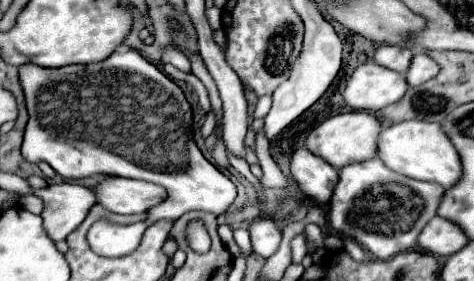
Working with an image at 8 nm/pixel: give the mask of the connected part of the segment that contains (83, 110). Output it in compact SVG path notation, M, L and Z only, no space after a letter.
M116 50L112 56L98 64L78 64L64 68L40 68L32 64L18 66L20 84L28 98L28 124L22 144L22 156L28 162L48 162L62 178L80 180L94 174L122 176L122 178L150 178L152 182L168 190L168 198L150 210L148 220L140 224L112 224L104 218L96 220L88 230L88 244L100 256L126 256L136 250L144 230L156 218L178 220L190 210L204 210L212 214L224 214L237 196L237 188L216 166L212 166L198 150L192 138L192 108L184 92L154 64L150 64L136 50Z

